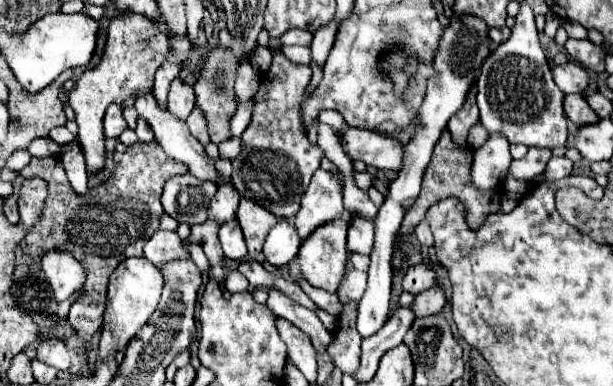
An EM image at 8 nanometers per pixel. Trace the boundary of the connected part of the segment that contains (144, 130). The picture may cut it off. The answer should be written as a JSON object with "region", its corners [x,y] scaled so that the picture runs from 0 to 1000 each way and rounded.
{"region":[[[225,303],[222,350],[225,350],[225,360],[228,360],[228,365],[248,365],[248,360],[251,360],[245,324],[241,324],[241,319],[238,319],[238,308],[232,308],[232,303]]]}

